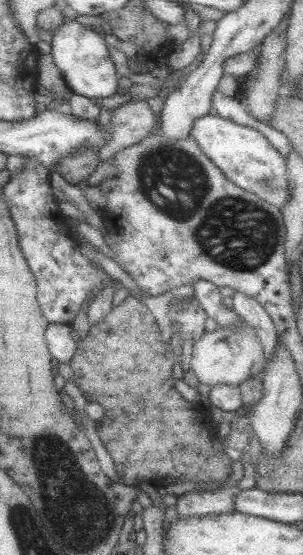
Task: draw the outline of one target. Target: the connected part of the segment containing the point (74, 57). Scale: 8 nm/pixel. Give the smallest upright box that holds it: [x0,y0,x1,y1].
[51,17,118,98]

